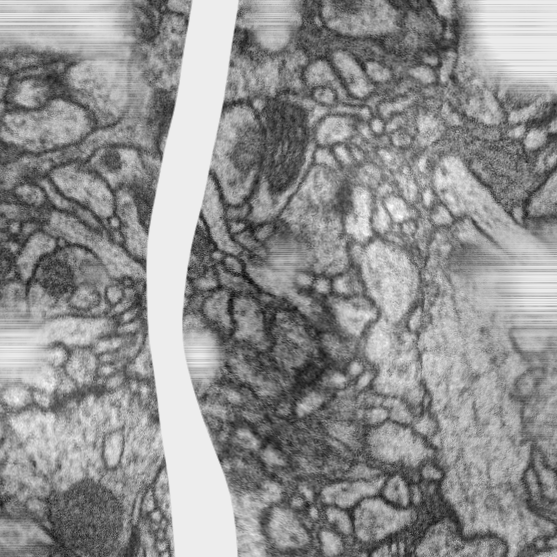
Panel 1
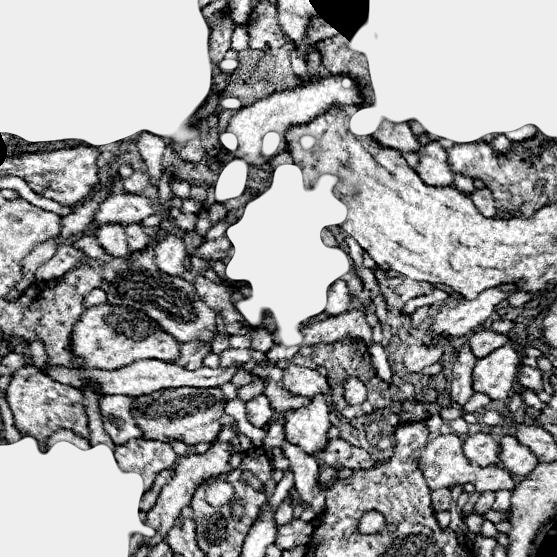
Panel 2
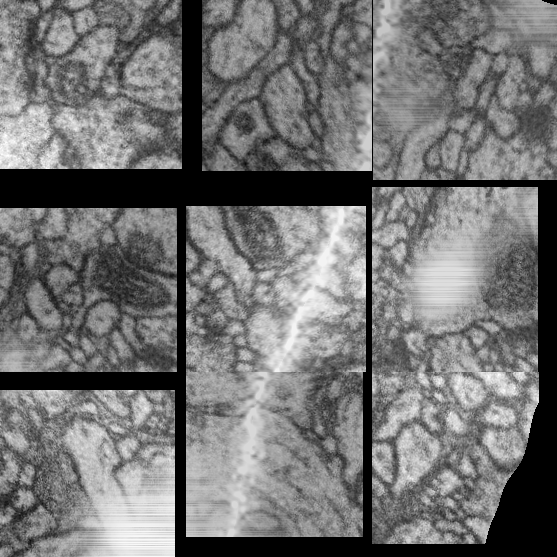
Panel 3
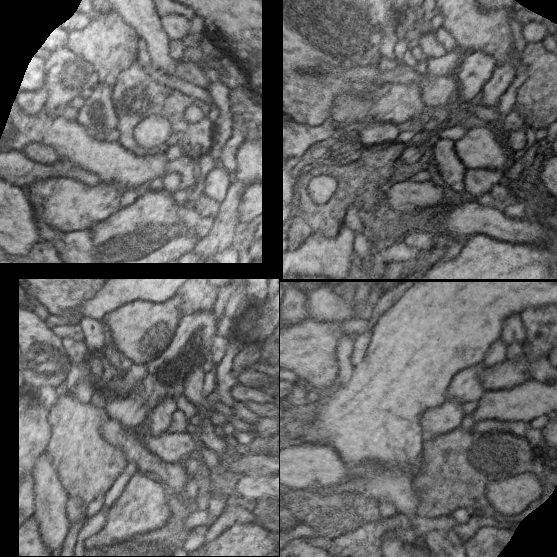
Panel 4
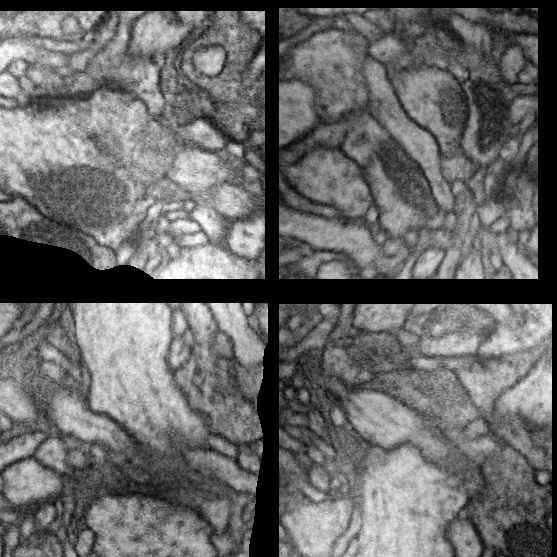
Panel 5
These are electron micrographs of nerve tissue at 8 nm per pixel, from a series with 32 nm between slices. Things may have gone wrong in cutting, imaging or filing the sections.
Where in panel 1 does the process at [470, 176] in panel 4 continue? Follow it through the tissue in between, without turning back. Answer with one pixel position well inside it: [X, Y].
[399, 492]

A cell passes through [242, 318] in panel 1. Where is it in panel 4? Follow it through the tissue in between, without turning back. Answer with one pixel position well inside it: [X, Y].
[254, 199]

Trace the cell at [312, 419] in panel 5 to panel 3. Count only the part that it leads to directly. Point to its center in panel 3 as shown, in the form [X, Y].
[108, 394]

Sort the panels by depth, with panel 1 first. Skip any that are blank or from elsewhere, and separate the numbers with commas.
1, 3, 2, 5, 4

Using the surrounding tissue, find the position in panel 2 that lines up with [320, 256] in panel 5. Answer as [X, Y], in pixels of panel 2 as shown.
[197, 500]

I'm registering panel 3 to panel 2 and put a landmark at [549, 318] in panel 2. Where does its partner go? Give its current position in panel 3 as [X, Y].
[400, 528]

